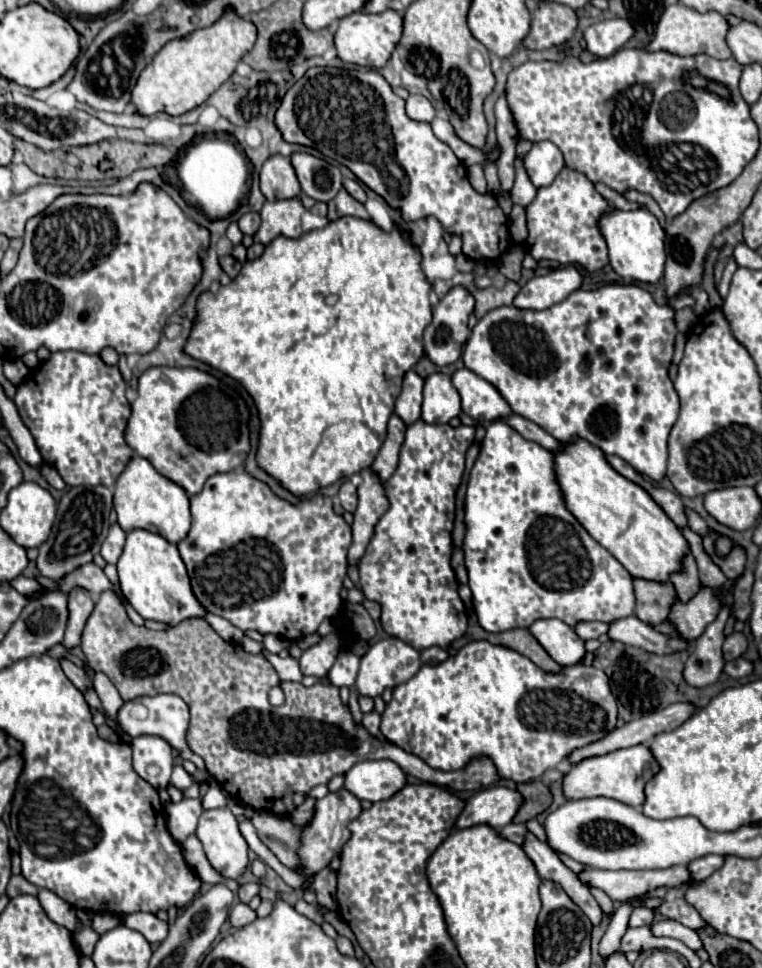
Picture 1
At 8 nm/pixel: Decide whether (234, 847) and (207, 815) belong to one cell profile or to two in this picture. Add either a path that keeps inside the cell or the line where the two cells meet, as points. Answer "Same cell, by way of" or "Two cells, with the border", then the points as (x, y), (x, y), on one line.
Same cell, by way of (220, 817)

